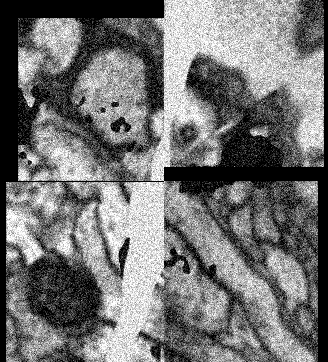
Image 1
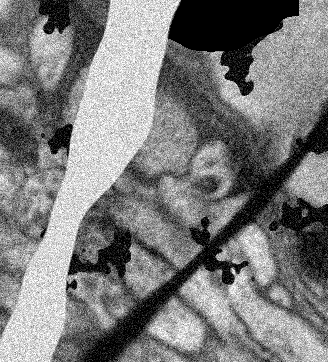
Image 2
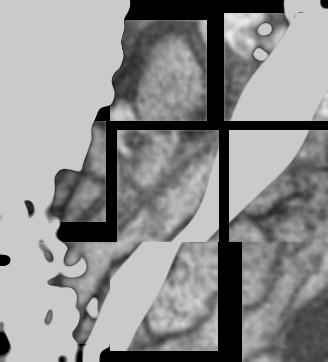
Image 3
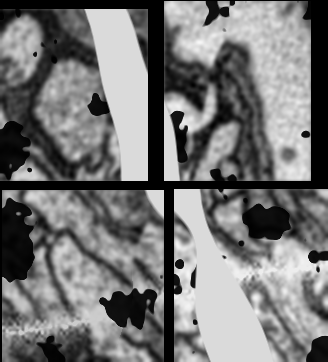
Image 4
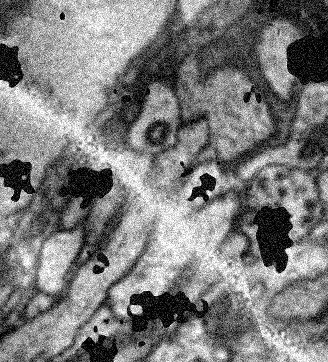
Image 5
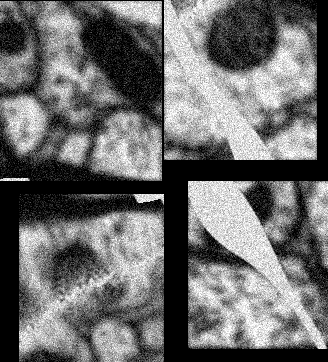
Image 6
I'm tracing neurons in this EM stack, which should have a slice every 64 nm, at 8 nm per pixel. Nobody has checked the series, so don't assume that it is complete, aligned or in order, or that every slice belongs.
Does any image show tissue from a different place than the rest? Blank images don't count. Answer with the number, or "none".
6

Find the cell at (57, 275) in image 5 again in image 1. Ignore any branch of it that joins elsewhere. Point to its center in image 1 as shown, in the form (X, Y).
(288, 272)

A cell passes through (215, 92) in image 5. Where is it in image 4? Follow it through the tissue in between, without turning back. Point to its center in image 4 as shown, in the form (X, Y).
(72, 105)

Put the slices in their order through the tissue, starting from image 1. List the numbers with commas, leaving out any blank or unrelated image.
1, 4, 3, 2, 5

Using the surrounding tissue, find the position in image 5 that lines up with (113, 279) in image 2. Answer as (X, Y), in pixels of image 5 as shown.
(249, 263)

